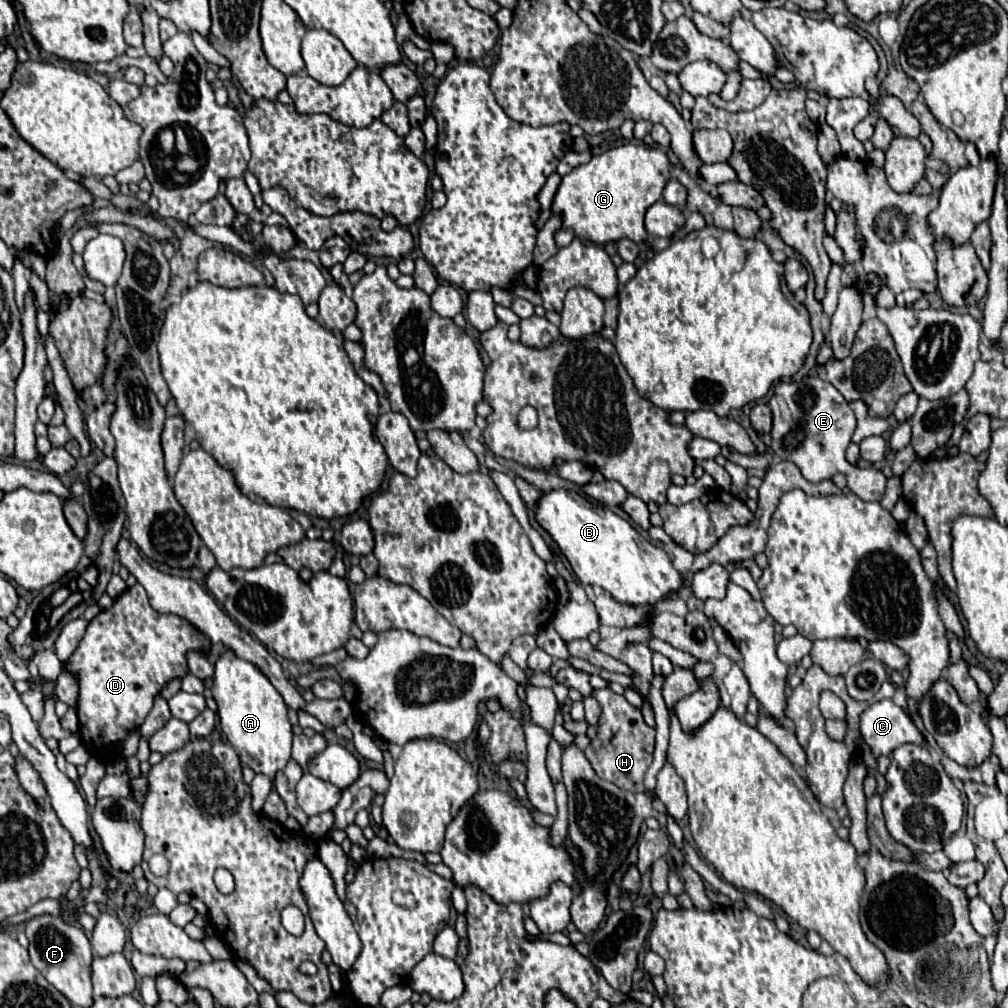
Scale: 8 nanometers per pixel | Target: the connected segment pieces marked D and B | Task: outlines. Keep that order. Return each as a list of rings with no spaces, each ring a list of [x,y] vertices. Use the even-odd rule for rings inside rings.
[[[140,584],[126,588],[110,608],[100,610],[100,614],[88,622],[86,634],[76,648],[76,652],[68,658],[64,668],[78,680],[78,722],[80,722],[80,736],[82,744],[88,748],[90,756],[100,762],[114,762],[118,758],[118,746],[126,740],[128,732],[138,730],[152,710],[154,698],[160,690],[174,678],[182,678],[188,674],[186,654],[190,650],[208,652],[212,646],[210,638],[200,634],[188,620],[176,614],[160,614],[148,604],[146,590]]]
[[[552,490],[552,492],[544,494],[538,502],[538,508],[536,508],[536,520],[554,538],[554,542],[558,544],[562,554],[568,558],[576,578],[582,584],[602,586],[606,592],[610,592],[622,604],[628,604],[628,606],[654,606],[656,602],[664,600],[670,592],[678,592],[682,588],[682,576],[672,566],[668,554],[662,548],[652,546],[624,518],[616,516],[606,506],[594,504],[594,502],[590,502],[588,498],[584,498],[576,492]]]

